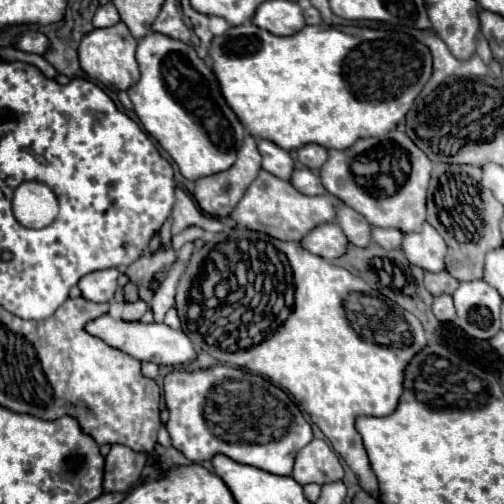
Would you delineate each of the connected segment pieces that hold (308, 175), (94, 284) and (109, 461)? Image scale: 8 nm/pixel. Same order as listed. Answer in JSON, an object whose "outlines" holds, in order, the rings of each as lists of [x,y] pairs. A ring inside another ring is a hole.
{"outlines":[[[[295,169],[291,175],[291,185],[303,195],[323,195],[325,193],[325,187],[319,175],[311,169]]],[[[117,269],[93,271],[93,273],[87,273],[85,277],[81,277],[77,287],[81,289],[81,295],[87,301],[105,303],[105,301],[111,301],[117,291],[117,277],[119,277]]],[[[111,445],[111,451],[105,459],[105,493],[125,493],[131,483],[141,477],[141,471],[147,463],[147,453],[137,453],[125,445]]]]}

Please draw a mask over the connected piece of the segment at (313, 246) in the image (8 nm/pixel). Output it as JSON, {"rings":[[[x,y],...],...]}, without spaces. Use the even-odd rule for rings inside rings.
{"rings":[[[323,223],[313,227],[303,239],[301,245],[323,257],[323,259],[337,259],[341,253],[345,253],[349,241],[345,241],[345,235],[341,233],[341,227],[337,223]]]}

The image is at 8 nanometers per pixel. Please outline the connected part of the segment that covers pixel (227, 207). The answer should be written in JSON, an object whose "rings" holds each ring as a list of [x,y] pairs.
{"rings":[[[247,135],[243,145],[241,145],[241,149],[237,151],[237,161],[229,169],[213,173],[213,175],[207,175],[207,177],[201,177],[201,179],[195,181],[193,195],[195,195],[197,203],[199,203],[199,207],[205,213],[213,215],[213,217],[227,217],[233,211],[233,207],[237,205],[237,201],[243,197],[243,193],[249,187],[249,183],[257,177],[259,169],[261,169],[261,155],[257,151],[255,139],[251,135]]]}

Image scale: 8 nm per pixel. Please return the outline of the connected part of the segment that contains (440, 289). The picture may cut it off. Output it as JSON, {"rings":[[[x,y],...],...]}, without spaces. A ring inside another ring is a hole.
{"rings":[[[425,271],[425,289],[431,295],[441,295],[441,293],[453,293],[453,289],[457,289],[459,281],[455,277],[451,277],[447,271],[439,271],[439,273],[431,273]]]}

